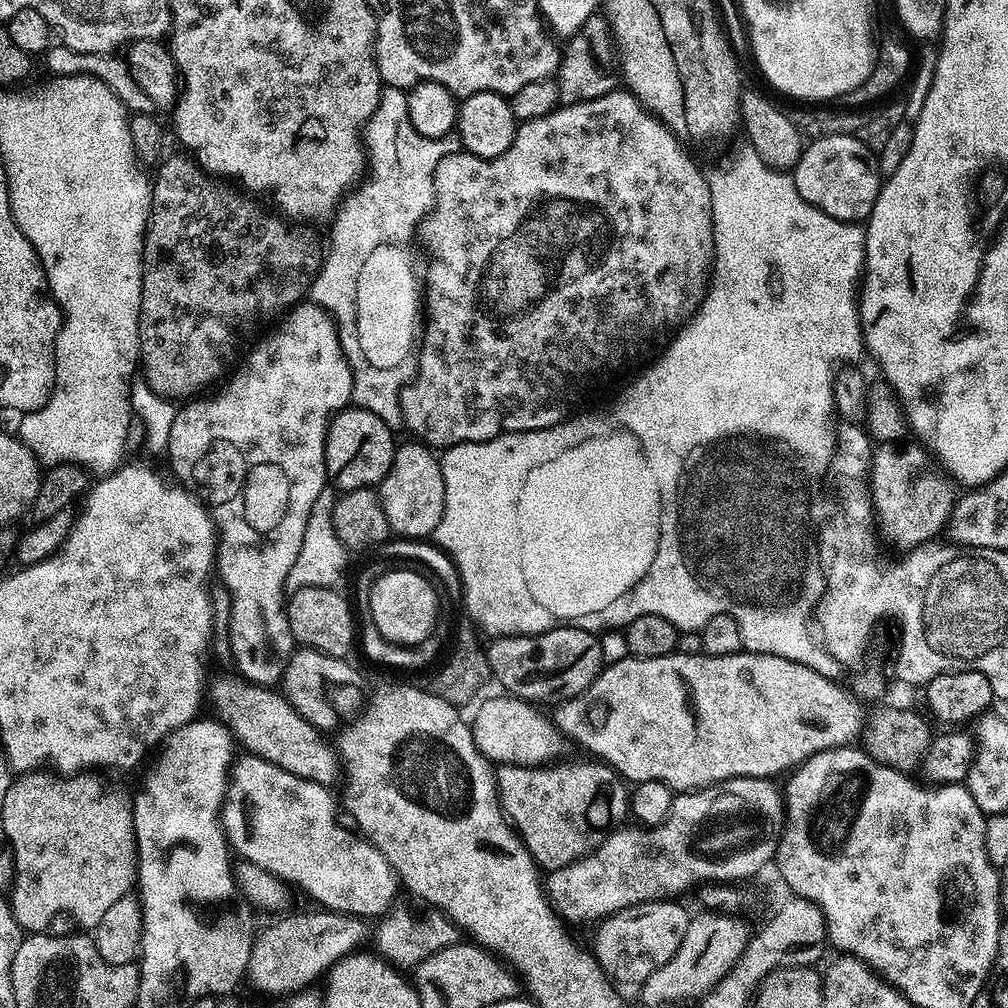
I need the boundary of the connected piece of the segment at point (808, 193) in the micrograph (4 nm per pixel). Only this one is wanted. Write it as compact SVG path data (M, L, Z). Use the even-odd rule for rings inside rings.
M855 135L821 136L800 153L794 169L798 194L810 206L825 212L830 218L849 222L867 221L874 210L874 202L880 196L882 177L877 161L868 153L868 148Z

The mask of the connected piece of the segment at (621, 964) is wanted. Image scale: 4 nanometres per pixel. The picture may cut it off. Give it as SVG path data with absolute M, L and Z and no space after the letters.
M656 898L651 902L634 904L603 921L604 929L596 936L594 955L613 981L639 986L654 974L654 970L666 966L666 962L678 954L678 946L682 946L682 938L686 938L690 912L670 901L668 898Z

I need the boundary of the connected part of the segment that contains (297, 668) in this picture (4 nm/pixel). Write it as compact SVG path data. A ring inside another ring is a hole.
M301 647L293 651L292 661L286 666L282 681L283 695L317 730L329 730L340 724L340 716L332 707L341 704L344 708L356 708L360 704L360 692L354 685L360 676L348 665L347 659L339 656L328 656L313 648Z

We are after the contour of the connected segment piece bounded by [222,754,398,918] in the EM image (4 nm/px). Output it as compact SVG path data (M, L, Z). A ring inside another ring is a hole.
M244 754L230 769L228 792L224 796L222 809L224 835L228 837L231 851L237 857L240 855L241 861L274 874L283 880L285 885L297 884L310 899L320 903L317 905L321 909L365 918L379 918L393 907L397 899L396 872L387 858L369 840L363 839L359 831L340 824L336 817L336 804L328 792L331 791L323 784L315 784L306 778L290 774L260 756Z

